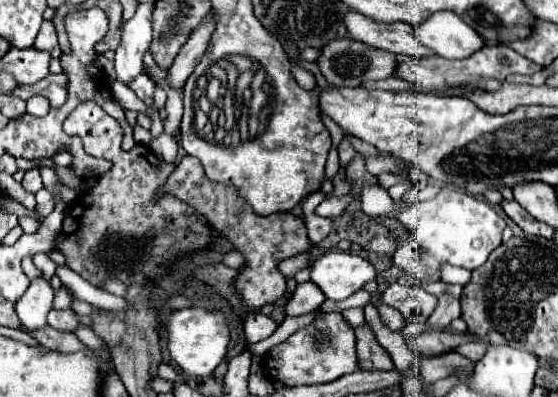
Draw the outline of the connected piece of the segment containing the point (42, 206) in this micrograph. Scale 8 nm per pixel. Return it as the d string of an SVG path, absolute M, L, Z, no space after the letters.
M41 189L41 191L37 191L37 207L35 207L35 213L39 215L39 219L45 219L51 211L53 211L53 207L55 207L55 199L53 199L53 195L47 191L47 189Z

